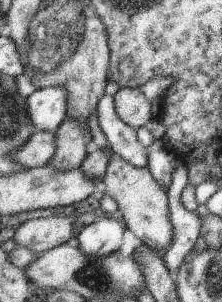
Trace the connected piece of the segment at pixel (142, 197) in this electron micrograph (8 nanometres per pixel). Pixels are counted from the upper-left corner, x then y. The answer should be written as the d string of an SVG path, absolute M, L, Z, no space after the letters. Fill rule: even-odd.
M96 114L90 116L88 127L93 136L93 145L108 152L109 164L105 170L106 176L102 180L105 194L117 202L120 212L123 214L124 222L134 232L134 236L146 246L154 248L162 256L171 246L175 234L175 227L171 221L170 197L167 195L167 188L164 188L164 185L155 179L147 165L136 168L134 164L124 160L123 157L119 156L116 160L114 159L116 152L110 148L108 138L104 136L101 130Z

